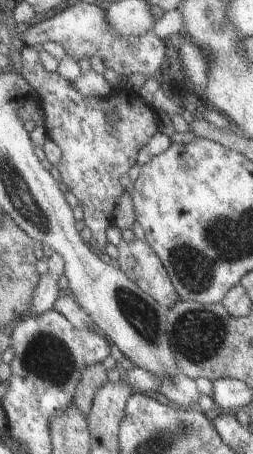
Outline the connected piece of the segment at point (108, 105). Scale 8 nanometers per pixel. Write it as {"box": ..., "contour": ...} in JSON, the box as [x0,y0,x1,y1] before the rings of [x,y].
{"box":[20,46,158,255],"contour":[[[23,46],[20,53],[20,75],[26,79],[26,83],[30,83],[30,87],[38,93],[37,106],[42,109],[44,114],[43,127],[46,129],[48,140],[55,143],[60,149],[60,159],[54,164],[60,175],[62,185],[70,191],[78,206],[82,209],[82,221],[84,225],[90,229],[89,246],[102,255],[102,249],[108,241],[106,241],[106,230],[113,225],[114,205],[118,201],[118,197],[124,193],[124,190],[118,179],[120,175],[126,174],[128,169],[134,165],[136,154],[140,148],[146,144],[148,139],[158,132],[157,114],[151,106],[143,106],[138,101],[135,89],[133,87],[113,87],[112,93],[108,97],[90,97],[78,93],[72,87],[71,81],[62,79],[57,72],[49,72],[43,68],[38,51],[32,46]]]}

